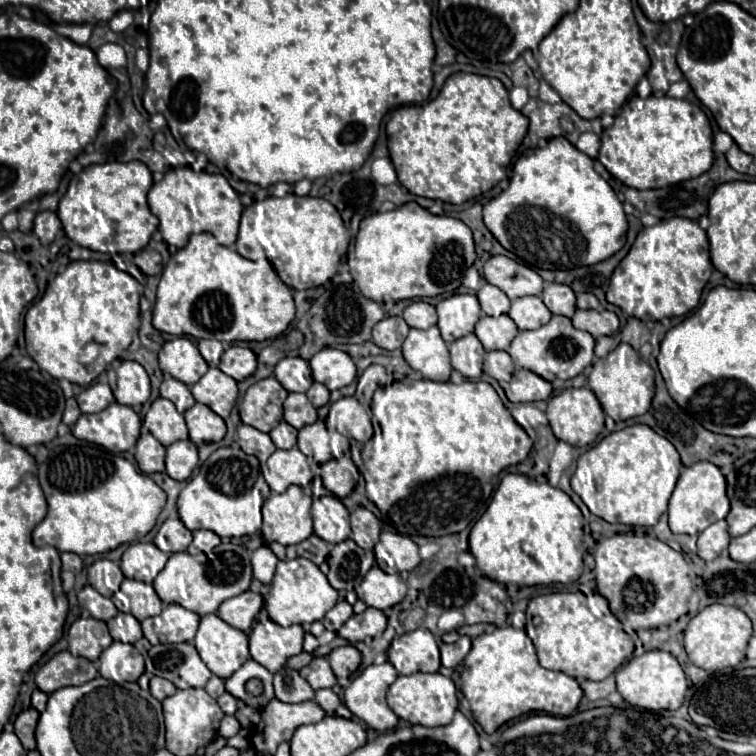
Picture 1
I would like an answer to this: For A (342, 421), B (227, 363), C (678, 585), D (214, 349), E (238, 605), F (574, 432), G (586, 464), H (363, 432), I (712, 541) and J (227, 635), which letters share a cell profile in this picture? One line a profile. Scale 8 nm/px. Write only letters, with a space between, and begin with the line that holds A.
A H
B
C
D
E
F
G
I
J

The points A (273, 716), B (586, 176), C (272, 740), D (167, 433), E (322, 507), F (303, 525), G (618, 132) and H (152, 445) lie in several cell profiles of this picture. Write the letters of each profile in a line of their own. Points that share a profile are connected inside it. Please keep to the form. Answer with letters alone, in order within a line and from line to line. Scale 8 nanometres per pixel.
A C
B
D
E
F
G
H

